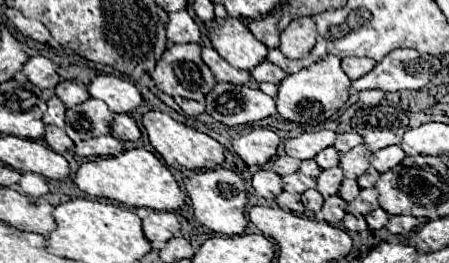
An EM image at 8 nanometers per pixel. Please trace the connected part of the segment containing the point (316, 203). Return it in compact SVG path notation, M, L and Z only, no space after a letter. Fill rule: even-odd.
M308 189L306 193L302 193L302 199L304 199L304 207L310 213L318 213L322 209L322 195L316 189Z

